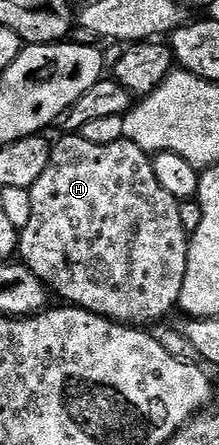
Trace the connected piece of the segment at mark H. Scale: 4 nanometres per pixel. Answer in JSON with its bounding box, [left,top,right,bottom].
[19,133,190,325]

